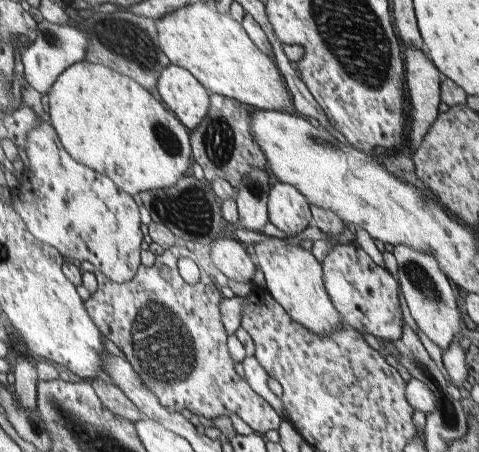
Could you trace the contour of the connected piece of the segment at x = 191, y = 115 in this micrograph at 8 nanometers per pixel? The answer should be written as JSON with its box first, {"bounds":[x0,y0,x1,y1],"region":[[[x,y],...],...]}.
{"bounds":[156,63,209,128],"region":[[[171,63],[158,78],[156,90],[187,128],[197,128],[209,115],[209,94],[189,69]]]}

